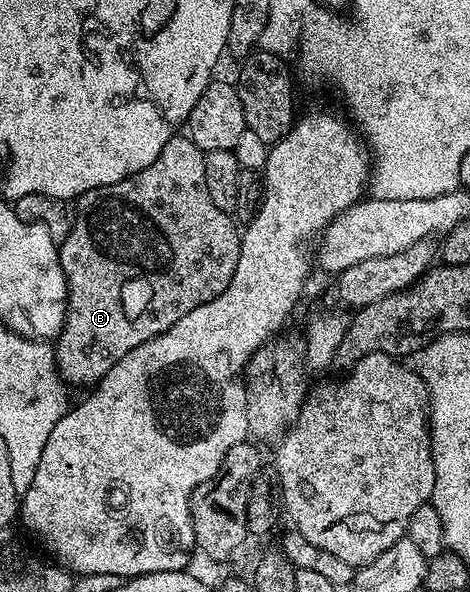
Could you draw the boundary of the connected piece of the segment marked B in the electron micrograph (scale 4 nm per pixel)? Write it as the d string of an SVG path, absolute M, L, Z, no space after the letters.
M178 135L159 151L159 159L151 163L151 167L143 167L135 175L123 179L114 185L92 189L76 198L75 216L71 231L60 242L61 266L65 272L65 278L69 284L69 299L65 306L65 325L55 338L55 352L57 354L57 372L61 375L61 380L66 386L86 385L92 387L127 355L127 351L135 351L139 343L147 343L147 339L155 339L155 335L165 333L187 311L195 311L195 307L206 305L215 295L219 295L231 283L231 275L235 275L235 267L239 263L239 251L241 250L241 233L235 224L234 218L228 213L224 213L219 207L215 207L215 199L207 191L207 171L205 170L205 150L196 145L187 135Z

